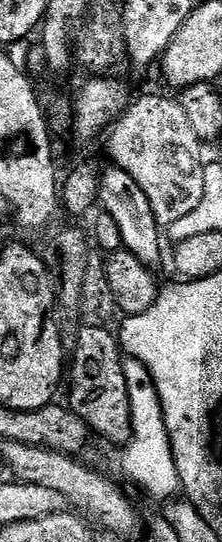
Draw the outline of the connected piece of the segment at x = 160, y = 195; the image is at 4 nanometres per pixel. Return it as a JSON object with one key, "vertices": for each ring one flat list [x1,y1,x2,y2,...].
{"vertices":[[147,94,134,99,110,127,110,134,110,161,137,180,160,227,169,227,197,210,206,194,205,142,194,131,193,120,178,97]]}

